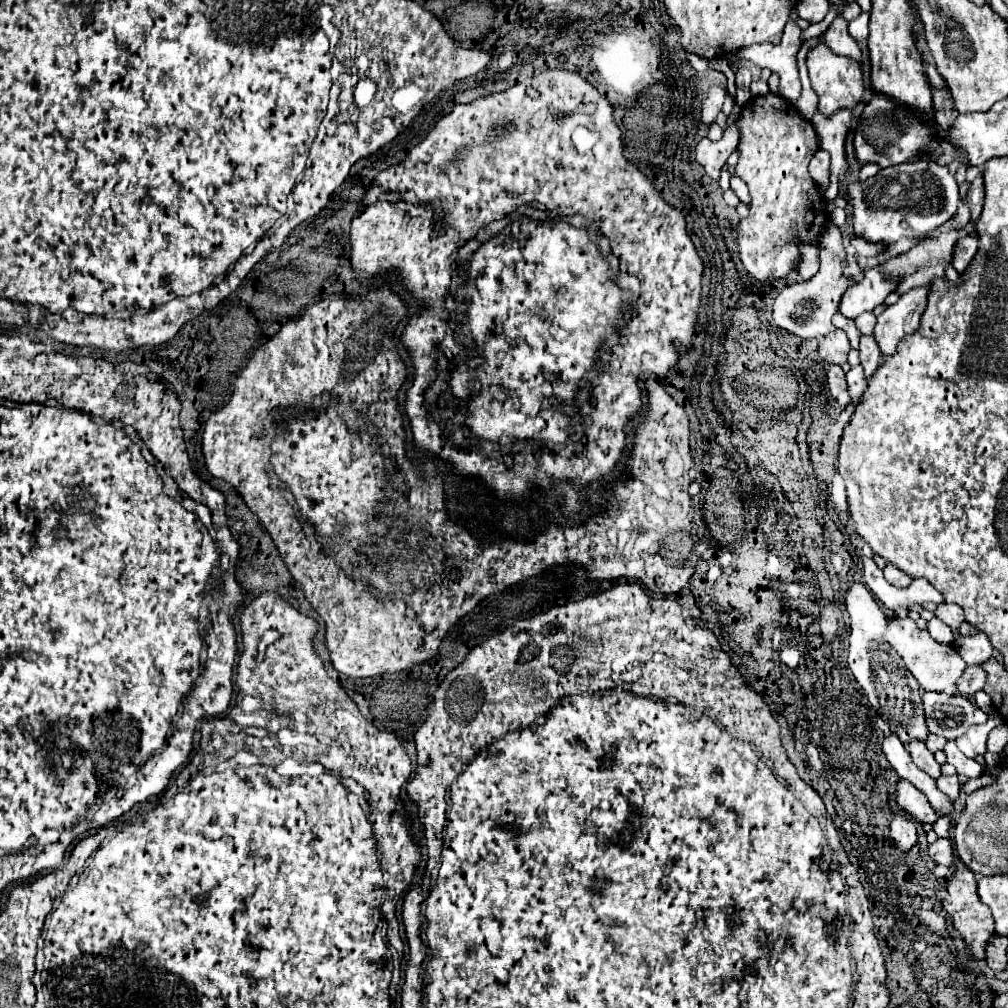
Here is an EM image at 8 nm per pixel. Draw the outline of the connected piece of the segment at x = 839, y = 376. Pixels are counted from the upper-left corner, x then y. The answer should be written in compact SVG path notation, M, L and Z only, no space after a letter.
M828 367L826 371L826 383L828 383L828 389L830 389L830 395L836 399L840 393L846 391L846 379L844 379L844 371L842 367Z

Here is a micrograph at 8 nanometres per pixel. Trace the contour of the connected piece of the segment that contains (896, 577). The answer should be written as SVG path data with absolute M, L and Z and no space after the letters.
M886 563L886 567L884 567L884 579L894 587L908 587L912 583L912 579L906 573L902 573L900 569L896 569L890 563Z

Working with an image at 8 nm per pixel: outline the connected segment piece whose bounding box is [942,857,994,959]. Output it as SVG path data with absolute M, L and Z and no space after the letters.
M956 857L954 859L954 867L956 873L948 879L946 885L946 897L942 899L942 909L948 913L948 917L952 919L954 929L960 933L960 937L964 939L964 943L970 947L972 957L976 959L984 959L984 947L988 943L988 939L994 935L994 921L990 917L990 909L986 909L986 905L982 905L978 901L978 893L976 893L976 877L970 869L966 869L966 865L962 865L962 861Z

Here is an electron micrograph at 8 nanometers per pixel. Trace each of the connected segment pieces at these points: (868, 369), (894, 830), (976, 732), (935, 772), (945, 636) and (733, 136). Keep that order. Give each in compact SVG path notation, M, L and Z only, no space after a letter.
M872 335L860 337L860 365L864 367L864 377L868 379L880 365L880 349Z
M898 813L890 823L888 837L900 853L906 853L916 845L916 823L910 821L910 817L902 817L902 813Z
M996 714L988 715L986 723L981 725L972 725L962 737L956 739L958 749L966 755L966 757L976 757L976 755L984 755L986 753L986 737L990 731L1002 722L1002 718Z
M912 739L910 741L910 747L908 747L908 753L914 761L914 765L918 765L918 769L922 769L926 775L930 775L932 779L938 779L940 777L940 765L936 763L934 755L926 749L924 741L916 741Z
M936 617L927 623L926 629L931 637L938 642L951 644L954 641L954 634L950 627L942 625L942 621Z
M734 107L732 117L728 117L728 129L724 133L724 137L720 141L710 141L710 139L702 139L696 145L696 161L704 167L706 175L714 181L718 181L720 169L726 165L726 159L734 153L736 143L738 143L738 129L734 125L734 117L740 113L740 107Z

